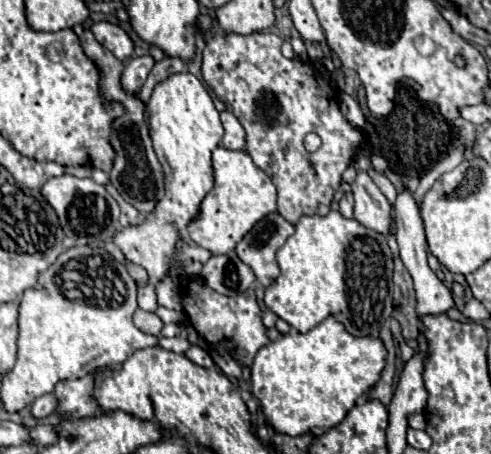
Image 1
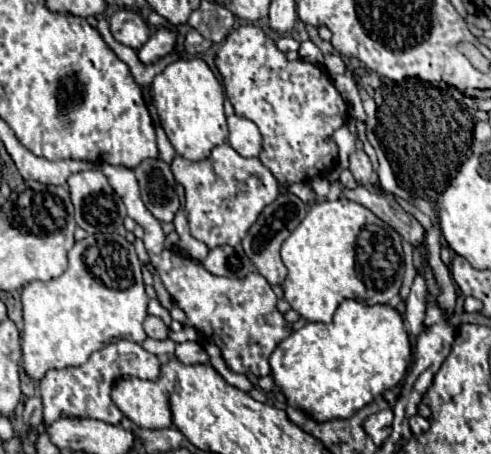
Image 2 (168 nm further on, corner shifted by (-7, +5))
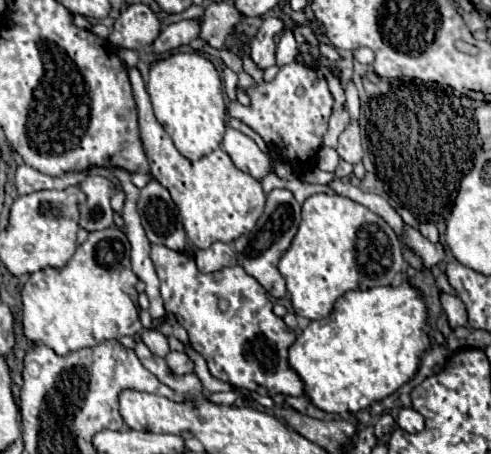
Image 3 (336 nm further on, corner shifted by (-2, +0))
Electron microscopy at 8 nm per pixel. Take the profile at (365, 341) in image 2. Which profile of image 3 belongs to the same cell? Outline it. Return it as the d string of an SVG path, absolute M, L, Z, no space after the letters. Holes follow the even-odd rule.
M402 283L400 287L376 287L370 291L348 291L336 303L326 319L312 321L290 345L288 365L304 383L304 393L314 407L326 413L358 413L370 403L392 395L398 387L410 381L420 363L420 353L430 347L428 313L414 287Z

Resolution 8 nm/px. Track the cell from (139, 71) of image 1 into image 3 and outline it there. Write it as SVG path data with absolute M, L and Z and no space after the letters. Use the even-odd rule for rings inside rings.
M194 19L172 23L172 25L162 25L160 35L152 43L152 51L156 55L170 53L170 51L174 51L174 49L178 49L182 45L188 45L192 39L196 39L198 31L200 31L200 25Z

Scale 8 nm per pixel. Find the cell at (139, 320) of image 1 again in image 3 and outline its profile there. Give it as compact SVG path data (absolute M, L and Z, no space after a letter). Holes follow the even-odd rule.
M144 329L140 337L142 337L144 345L158 357L166 357L166 353L170 351L166 337L158 329Z

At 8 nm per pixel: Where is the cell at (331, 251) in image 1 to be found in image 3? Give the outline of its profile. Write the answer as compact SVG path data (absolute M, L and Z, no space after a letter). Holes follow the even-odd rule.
M320 193L320 195L312 195L304 201L298 233L292 239L292 245L288 247L288 251L282 253L278 269L280 269L282 277L286 279L286 287L290 293L294 313L300 317L306 317L310 321L316 321L316 319L328 317L334 301L340 295L344 295L346 291L398 285L400 273L404 269L404 257L402 257L402 247L398 243L396 233L382 217L378 217L376 213L368 211L366 207L350 201L348 197Z

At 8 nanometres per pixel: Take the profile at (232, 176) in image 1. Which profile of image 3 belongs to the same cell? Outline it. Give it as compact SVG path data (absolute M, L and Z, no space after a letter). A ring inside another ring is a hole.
M128 69L128 73L134 99L138 105L140 135L146 147L146 157L150 161L150 173L170 191L174 203L178 205L182 225L190 243L198 249L208 249L216 241L232 243L240 235L248 235L254 229L254 223L258 221L266 205L266 193L262 189L262 183L252 175L234 167L228 153L220 147L198 161L190 161L184 155L180 155L170 135L166 135L162 125L154 119L152 103L146 93L140 71Z

